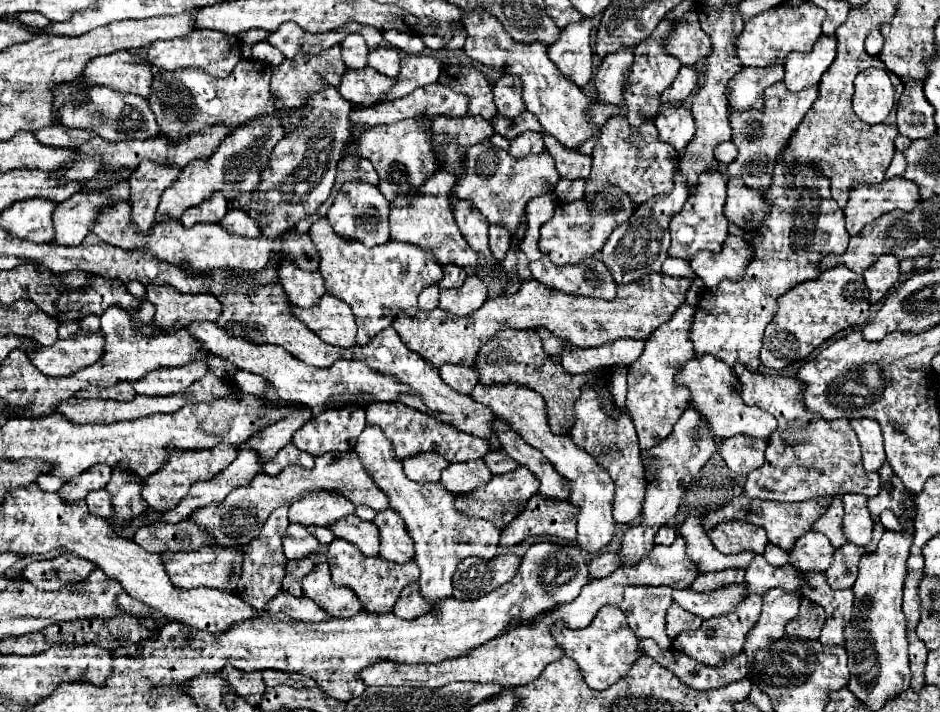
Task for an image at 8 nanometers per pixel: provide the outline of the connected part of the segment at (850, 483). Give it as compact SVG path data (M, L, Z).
M737 366L737 376L743 384L743 402L759 406L773 414L779 422L777 432L769 440L765 464L747 474L743 488L745 498L763 498L777 502L803 502L831 494L865 494L869 498L879 494L879 474L869 474L861 464L861 450L857 434L847 420L827 422L819 414L811 414L801 400L801 384L789 376L771 376L749 372Z

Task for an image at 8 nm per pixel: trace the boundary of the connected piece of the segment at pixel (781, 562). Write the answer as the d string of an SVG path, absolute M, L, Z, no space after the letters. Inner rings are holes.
M768 544L765 552L763 552L763 556L765 556L771 564L775 564L775 566L785 566L785 564L787 564L787 552L781 550L781 548L777 548L775 544Z

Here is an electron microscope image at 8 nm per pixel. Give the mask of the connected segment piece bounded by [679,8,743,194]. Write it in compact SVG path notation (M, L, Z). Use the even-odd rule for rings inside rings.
M701 8L699 10L699 22L703 32L711 38L711 54L705 58L705 80L703 86L697 90L695 98L693 98L693 106L691 106L691 114L695 118L697 124L697 136L689 142L689 146L685 148L685 152L679 156L679 168L681 174L687 182L687 190L689 194L695 194L697 186L699 186L699 176L703 172L709 170L717 170L719 164L713 156L713 150L717 144L731 140L731 124L729 124L729 108L727 108L727 84L729 80L743 68L741 60L737 58L737 36L743 30L743 20L739 18L739 14L735 14L735 10L727 8L727 10L709 10L709 8Z

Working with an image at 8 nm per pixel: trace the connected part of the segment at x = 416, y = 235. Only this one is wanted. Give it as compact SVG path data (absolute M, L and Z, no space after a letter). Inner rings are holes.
M437 170L419 190L419 196L413 202L399 200L391 202L391 240L401 242L415 242L421 246L427 246L427 250L435 252L435 258L443 264L457 264L461 268L479 270L479 254L467 246L467 240L457 228L457 222L453 218L453 210L449 204L449 192L455 186L455 176L447 170Z

